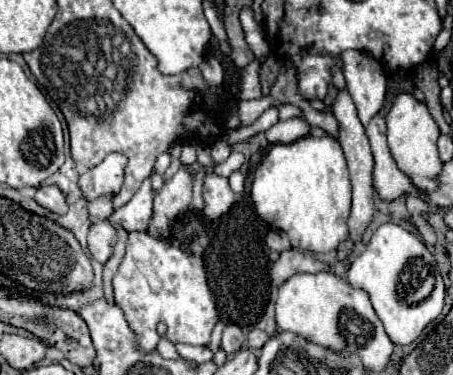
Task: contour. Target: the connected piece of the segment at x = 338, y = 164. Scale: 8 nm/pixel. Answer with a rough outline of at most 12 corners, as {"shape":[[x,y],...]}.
{"shape":[[331,135],[271,145],[257,215],[291,247],[347,237],[349,169]]}

